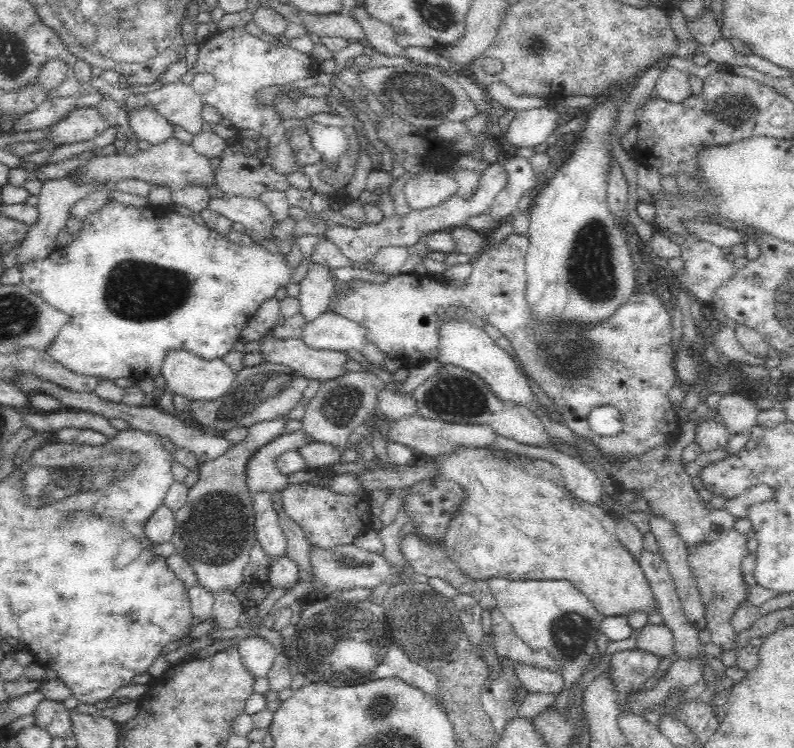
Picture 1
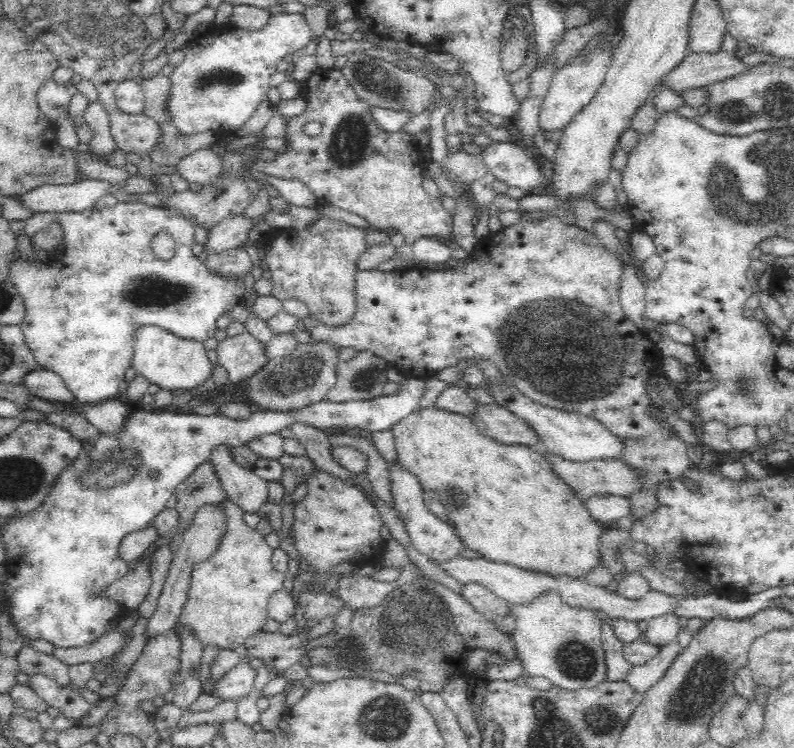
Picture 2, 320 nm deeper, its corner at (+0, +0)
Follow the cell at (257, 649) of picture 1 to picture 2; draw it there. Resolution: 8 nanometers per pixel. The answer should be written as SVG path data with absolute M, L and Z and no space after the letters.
M243 658L234 668L220 676L214 682L210 695L220 698L221 702L246 696L252 690L254 678L256 678L256 669L248 665L249 659Z

